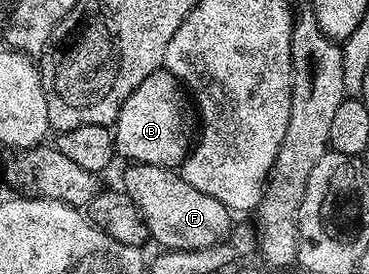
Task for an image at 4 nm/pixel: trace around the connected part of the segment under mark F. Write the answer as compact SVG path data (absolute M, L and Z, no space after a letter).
M134 162L126 165L123 172L122 191L133 198L133 206L141 214L147 227L147 235L152 241L156 240L163 250L173 252L196 252L202 248L212 248L221 244L232 231L233 213L215 198L201 194L201 190L193 190L189 182L178 171L149 166Z

